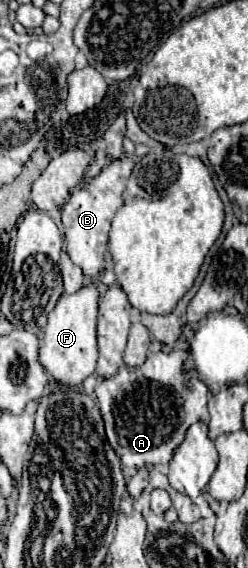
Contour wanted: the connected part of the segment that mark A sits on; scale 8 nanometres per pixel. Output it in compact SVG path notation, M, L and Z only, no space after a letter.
M156 352L138 368L120 368L114 378L106 378L96 386L96 400L106 424L110 446L128 468L152 468L154 464L168 464L176 446L194 422L208 422L208 388L198 378L182 374L188 352Z

